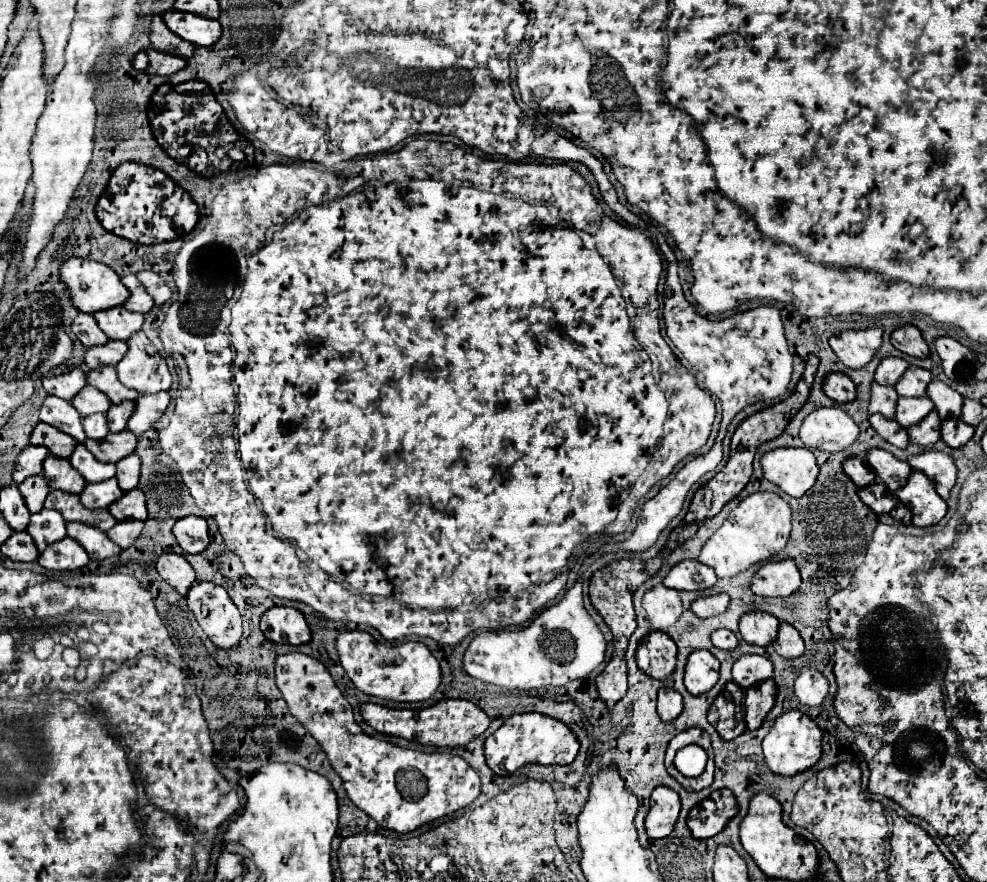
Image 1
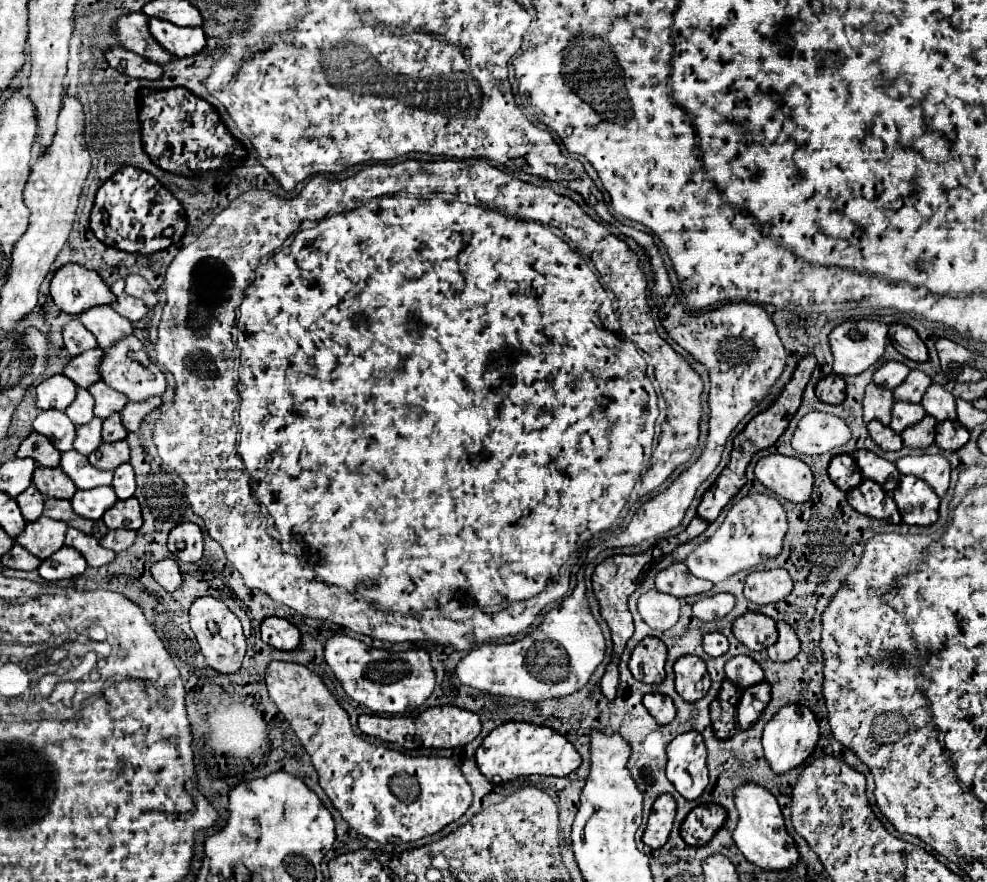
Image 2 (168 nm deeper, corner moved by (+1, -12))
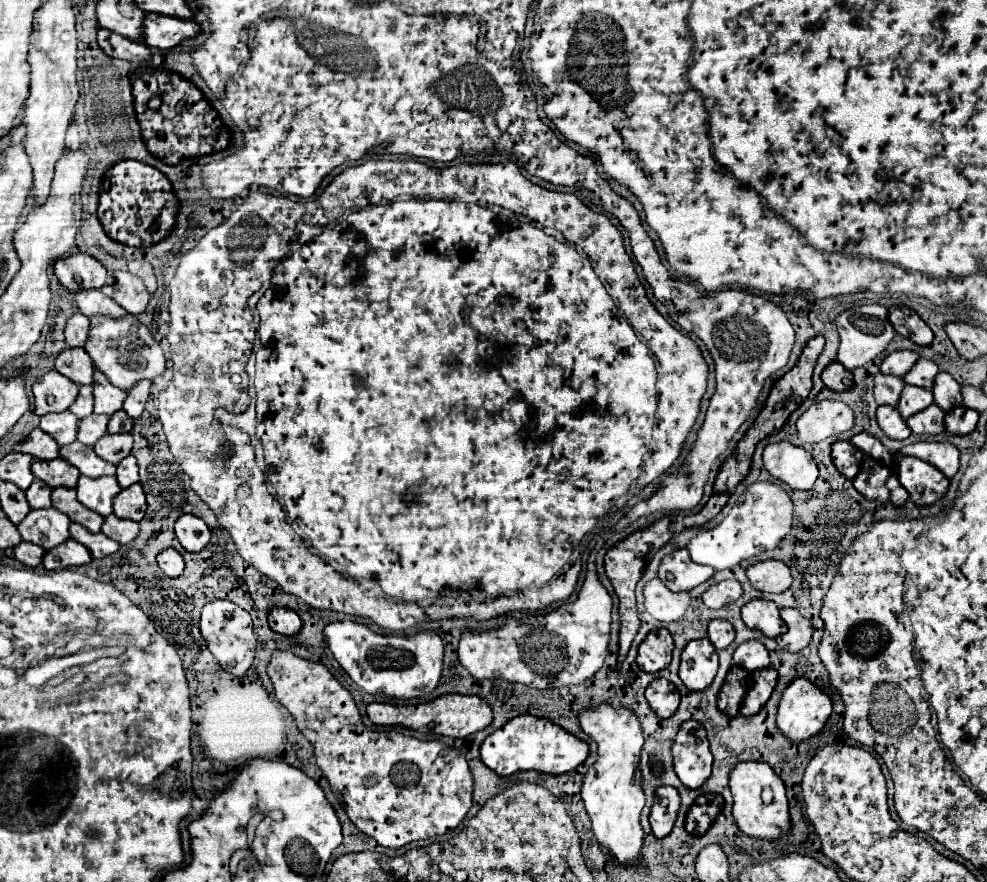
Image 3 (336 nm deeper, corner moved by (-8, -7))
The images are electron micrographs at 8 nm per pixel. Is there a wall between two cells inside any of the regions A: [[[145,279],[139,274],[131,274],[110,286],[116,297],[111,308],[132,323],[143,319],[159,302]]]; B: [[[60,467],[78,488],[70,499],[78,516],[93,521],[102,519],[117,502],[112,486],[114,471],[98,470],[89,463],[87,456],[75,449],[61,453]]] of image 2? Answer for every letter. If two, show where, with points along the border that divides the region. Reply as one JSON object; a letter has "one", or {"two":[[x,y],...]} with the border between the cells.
{"A":{"two":[[125,280],[124,291],[140,299],[149,311]]},"B":{"two":[[111,485],[98,485],[89,489],[78,489]]}}

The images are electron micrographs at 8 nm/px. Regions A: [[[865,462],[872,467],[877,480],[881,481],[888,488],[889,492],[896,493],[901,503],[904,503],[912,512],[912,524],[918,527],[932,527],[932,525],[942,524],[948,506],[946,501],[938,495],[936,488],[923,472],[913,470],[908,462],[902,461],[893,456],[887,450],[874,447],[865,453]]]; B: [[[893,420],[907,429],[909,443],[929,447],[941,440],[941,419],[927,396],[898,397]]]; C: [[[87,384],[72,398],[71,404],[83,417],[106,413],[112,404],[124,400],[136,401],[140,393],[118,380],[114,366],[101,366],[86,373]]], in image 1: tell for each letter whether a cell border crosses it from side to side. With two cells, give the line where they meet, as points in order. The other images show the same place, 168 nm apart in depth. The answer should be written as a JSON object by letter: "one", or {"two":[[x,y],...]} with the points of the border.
{"A":{"two":[[912,469],[907,479],[896,492]]},"B":{"two":[[935,409],[932,409],[907,429]]},"C":{"two":[[87,384],[89,383],[99,389],[112,403]]}}

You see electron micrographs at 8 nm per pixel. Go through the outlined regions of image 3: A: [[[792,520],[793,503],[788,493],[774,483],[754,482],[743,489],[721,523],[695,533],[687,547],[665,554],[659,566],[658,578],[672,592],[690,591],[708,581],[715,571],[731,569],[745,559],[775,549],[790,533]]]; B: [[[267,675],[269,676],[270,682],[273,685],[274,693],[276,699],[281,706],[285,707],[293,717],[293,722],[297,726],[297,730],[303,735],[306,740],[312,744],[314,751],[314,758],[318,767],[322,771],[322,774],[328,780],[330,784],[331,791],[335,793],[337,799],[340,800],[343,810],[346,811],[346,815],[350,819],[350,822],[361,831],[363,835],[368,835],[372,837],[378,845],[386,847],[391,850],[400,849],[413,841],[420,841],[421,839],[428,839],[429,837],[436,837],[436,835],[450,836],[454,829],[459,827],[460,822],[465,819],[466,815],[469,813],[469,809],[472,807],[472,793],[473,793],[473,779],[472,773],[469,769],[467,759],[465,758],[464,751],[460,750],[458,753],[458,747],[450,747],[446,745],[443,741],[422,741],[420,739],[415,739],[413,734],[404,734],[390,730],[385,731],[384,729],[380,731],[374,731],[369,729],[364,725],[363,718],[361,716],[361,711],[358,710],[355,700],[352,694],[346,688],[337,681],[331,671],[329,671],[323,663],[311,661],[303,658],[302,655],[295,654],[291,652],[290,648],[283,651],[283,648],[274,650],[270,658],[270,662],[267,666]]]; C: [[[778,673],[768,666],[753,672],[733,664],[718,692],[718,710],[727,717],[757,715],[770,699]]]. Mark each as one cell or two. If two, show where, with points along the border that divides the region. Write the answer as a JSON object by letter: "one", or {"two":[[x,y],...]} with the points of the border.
{"A":{"two":[[684,548],[696,562],[711,566],[715,570]]},"B":"one","C":{"two":[[751,672],[749,685],[744,691],[743,698],[739,704],[739,713]]}}

